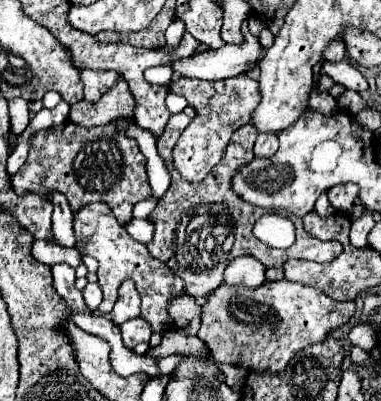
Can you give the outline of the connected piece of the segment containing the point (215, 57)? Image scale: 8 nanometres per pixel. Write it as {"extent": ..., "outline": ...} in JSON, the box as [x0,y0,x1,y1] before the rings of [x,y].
{"extent":[172,20,262,80],"outline":[[[248,20],[241,27],[242,44],[224,44],[218,50],[208,50],[198,56],[182,58],[172,62],[174,72],[182,72],[182,76],[194,76],[200,80],[226,80],[232,76],[248,74],[258,68],[262,60],[262,46],[258,38],[248,32]]]}

